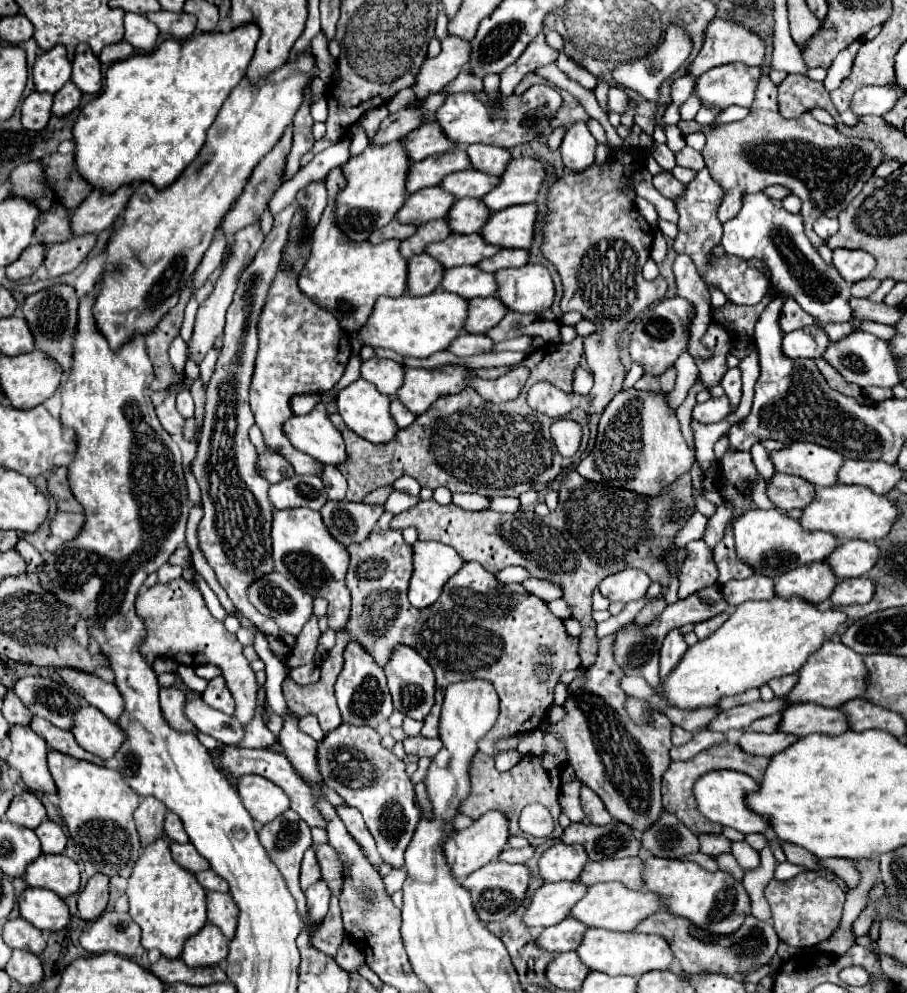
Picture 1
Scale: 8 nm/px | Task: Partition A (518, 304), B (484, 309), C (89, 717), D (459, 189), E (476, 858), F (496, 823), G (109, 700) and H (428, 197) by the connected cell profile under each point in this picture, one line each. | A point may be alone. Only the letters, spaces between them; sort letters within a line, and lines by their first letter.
A
B
C
D
E F
G
H

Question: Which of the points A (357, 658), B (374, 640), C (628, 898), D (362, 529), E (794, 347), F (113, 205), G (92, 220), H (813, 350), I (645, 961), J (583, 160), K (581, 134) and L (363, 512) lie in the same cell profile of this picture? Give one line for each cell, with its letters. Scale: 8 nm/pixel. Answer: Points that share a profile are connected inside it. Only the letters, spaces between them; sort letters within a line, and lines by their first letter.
A
B
C
D L
E H
F G
I
J K

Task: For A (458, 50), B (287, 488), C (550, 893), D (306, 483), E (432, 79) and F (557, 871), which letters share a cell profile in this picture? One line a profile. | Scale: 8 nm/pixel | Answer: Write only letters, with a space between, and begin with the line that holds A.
A E
B D
C
F

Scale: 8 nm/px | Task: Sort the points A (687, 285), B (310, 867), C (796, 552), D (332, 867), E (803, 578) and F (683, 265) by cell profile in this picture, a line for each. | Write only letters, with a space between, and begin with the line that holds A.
A F
B
C
D
E

